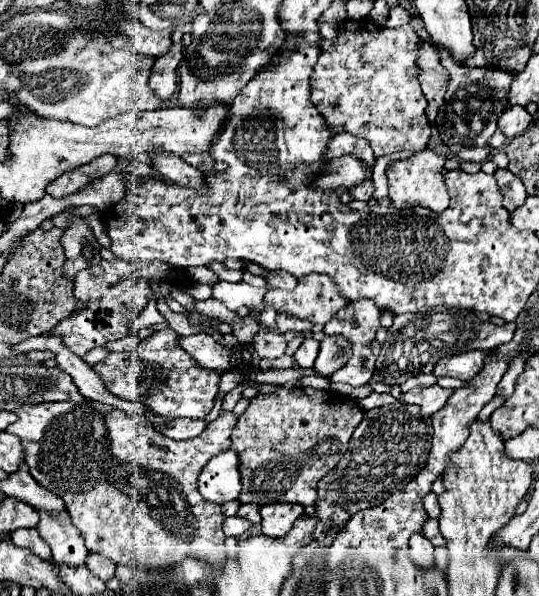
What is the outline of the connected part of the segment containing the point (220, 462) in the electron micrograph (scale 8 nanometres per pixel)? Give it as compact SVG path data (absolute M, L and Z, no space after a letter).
M232 449L222 451L216 455L216 459L210 459L198 477L198 489L202 497L214 503L236 501L242 489L238 465L240 459Z

